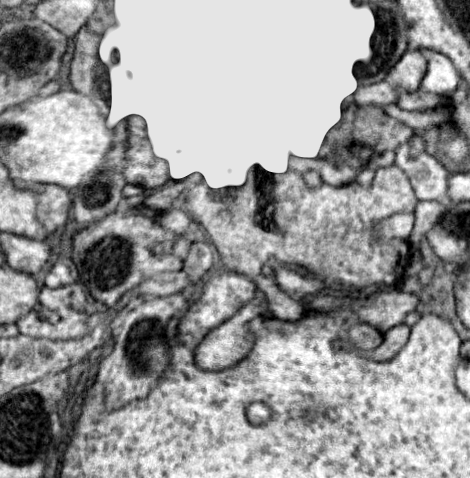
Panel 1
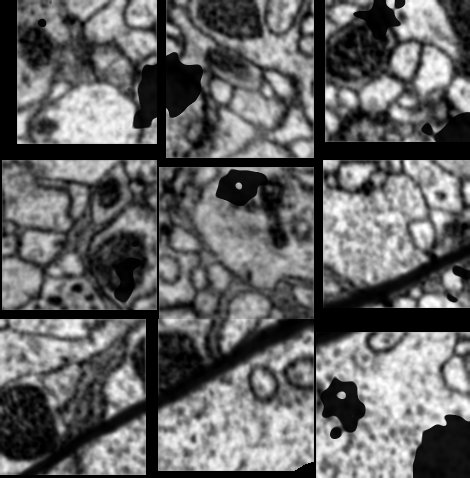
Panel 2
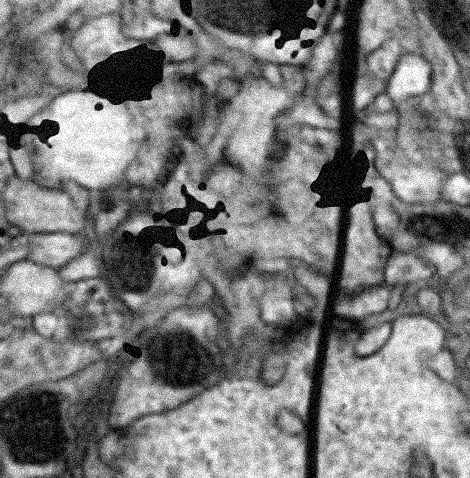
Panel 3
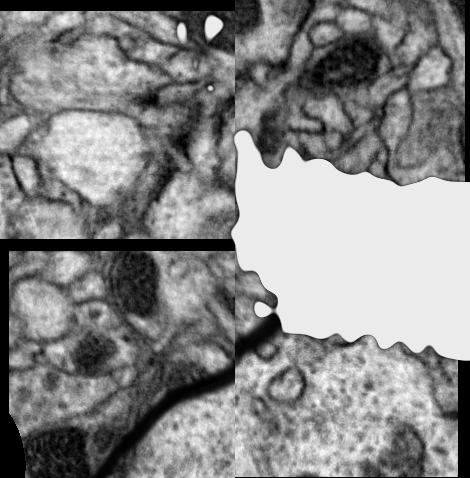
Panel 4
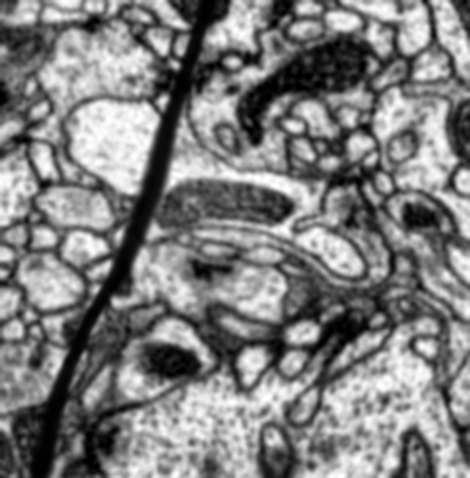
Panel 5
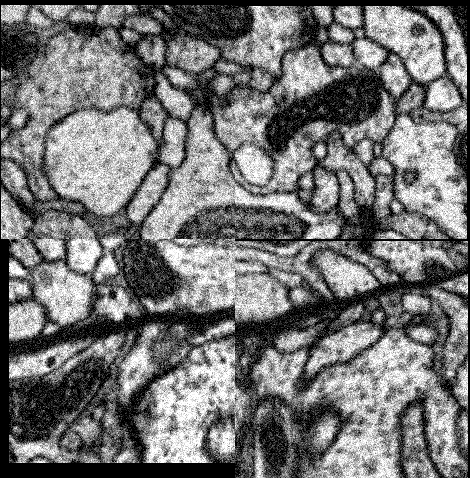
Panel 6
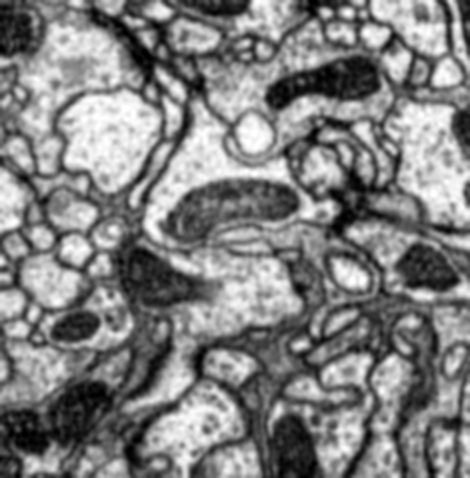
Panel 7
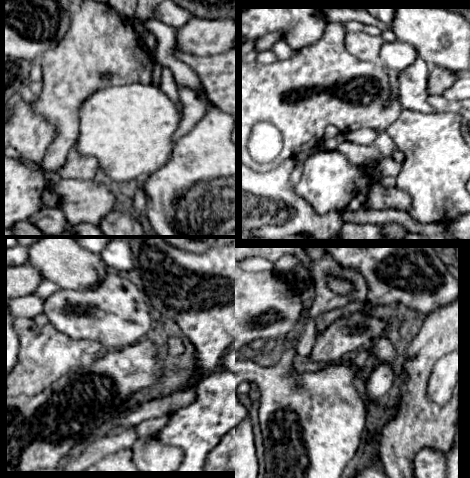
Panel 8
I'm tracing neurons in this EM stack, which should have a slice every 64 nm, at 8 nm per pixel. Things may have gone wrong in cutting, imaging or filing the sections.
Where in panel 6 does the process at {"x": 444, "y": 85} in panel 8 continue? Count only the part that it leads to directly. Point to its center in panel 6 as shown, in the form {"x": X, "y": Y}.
{"x": 414, "y": 99}

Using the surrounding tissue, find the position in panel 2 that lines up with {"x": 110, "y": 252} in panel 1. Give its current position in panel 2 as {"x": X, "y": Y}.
{"x": 119, "y": 252}

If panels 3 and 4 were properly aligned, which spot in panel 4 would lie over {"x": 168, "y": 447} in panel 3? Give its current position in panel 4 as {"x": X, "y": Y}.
{"x": 164, "y": 447}

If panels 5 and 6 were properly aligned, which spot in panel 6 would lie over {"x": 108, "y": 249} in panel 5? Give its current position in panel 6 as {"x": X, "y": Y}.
{"x": 97, "y": 249}

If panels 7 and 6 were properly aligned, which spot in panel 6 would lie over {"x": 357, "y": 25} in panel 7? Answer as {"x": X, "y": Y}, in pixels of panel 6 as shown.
{"x": 358, "y": 45}

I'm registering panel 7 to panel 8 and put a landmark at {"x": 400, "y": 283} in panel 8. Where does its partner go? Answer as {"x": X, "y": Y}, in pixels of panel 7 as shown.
{"x": 409, "y": 279}

